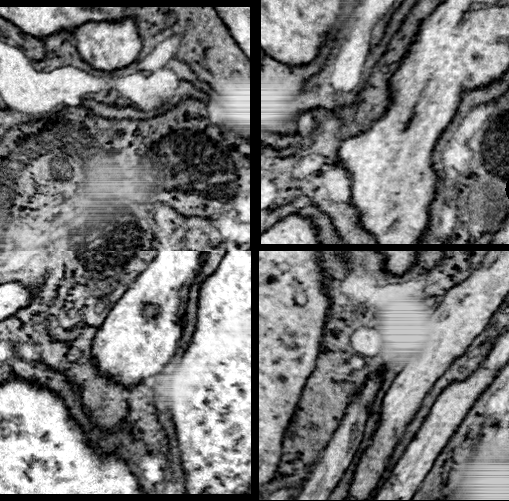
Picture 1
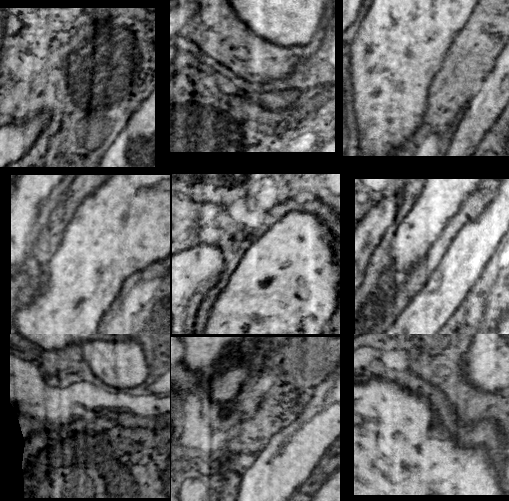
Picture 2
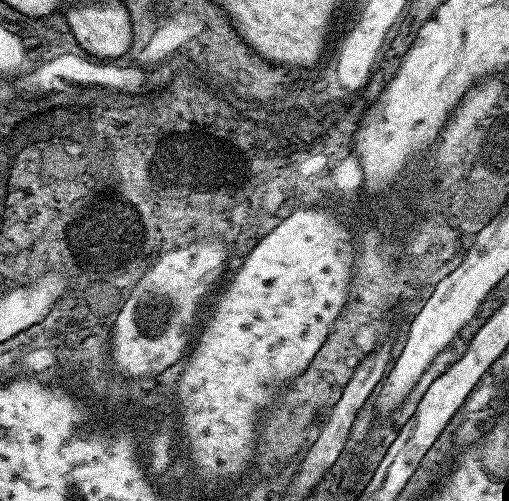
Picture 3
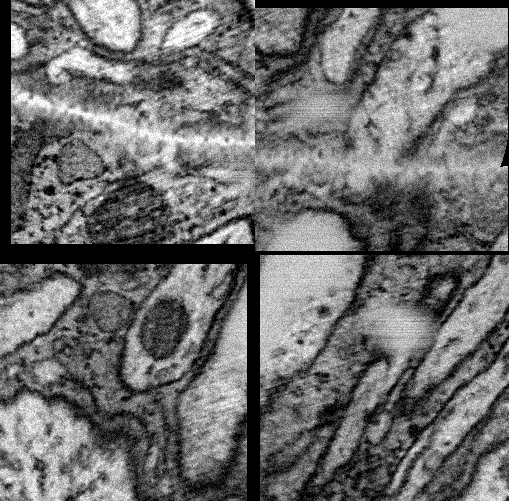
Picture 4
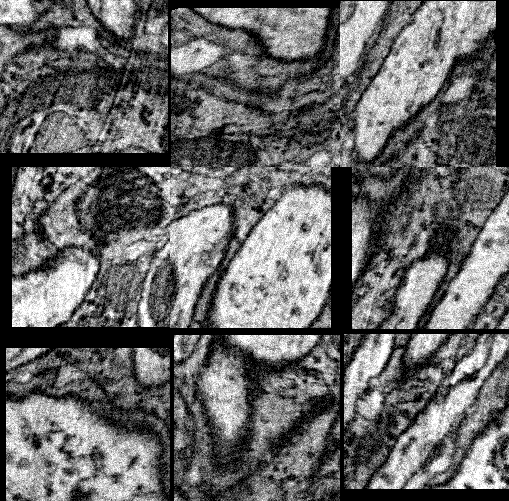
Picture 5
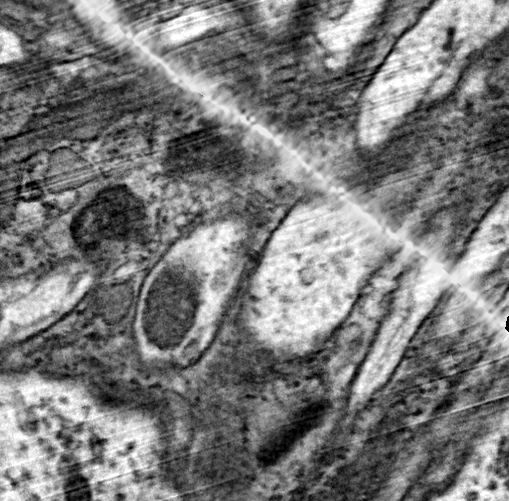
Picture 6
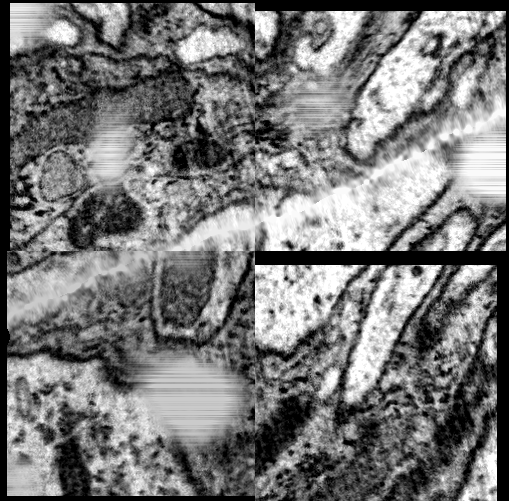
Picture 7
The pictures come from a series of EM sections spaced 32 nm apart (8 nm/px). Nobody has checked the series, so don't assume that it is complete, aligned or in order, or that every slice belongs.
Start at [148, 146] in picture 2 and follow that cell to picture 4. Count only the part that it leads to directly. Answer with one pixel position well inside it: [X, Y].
[166, 341]

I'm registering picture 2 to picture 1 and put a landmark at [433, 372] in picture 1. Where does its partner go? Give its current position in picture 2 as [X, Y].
[446, 213]

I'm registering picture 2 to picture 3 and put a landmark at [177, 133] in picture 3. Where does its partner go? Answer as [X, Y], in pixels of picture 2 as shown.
[178, 104]

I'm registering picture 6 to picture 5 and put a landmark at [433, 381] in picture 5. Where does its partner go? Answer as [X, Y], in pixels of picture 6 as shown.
[436, 391]

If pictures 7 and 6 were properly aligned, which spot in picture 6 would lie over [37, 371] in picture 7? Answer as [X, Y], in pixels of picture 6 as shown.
[30, 384]

